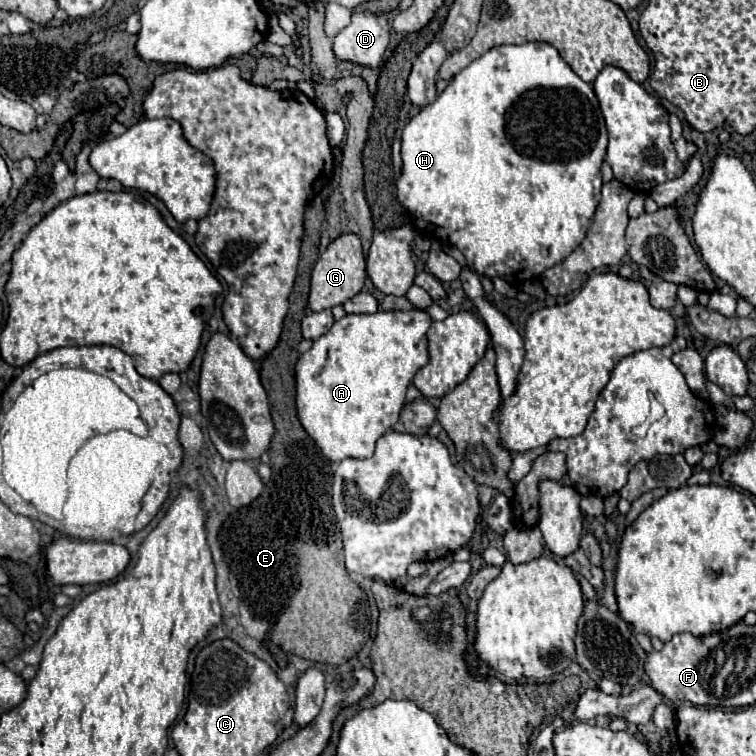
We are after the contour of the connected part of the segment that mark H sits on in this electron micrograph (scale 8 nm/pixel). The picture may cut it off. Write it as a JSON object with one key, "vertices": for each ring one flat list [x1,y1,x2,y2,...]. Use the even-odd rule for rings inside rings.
{"vertices":[[534,41,534,43,522,43,522,45,500,45,492,47,482,57,474,59,466,69,462,69,448,87,436,97,434,103,418,111,410,119,410,123,402,131,402,175,396,179,398,187,398,201,418,219,418,229,424,231,426,237,452,243,458,247,466,261,486,277,504,277,508,283,516,283,522,279,538,277,546,269,554,267,556,263,564,261,584,239,588,227,592,225,592,217,596,213,598,201,600,201,600,187,602,187,602,175,600,165,606,157,606,143,608,133,604,125,604,117,598,105,598,99,594,95,594,89,590,83,582,81,570,65,562,59,556,47,550,43]]}

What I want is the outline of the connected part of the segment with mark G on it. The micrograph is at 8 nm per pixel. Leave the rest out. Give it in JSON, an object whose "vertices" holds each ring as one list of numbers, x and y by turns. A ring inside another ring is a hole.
{"vertices":[[344,233,330,243,330,247,320,255,318,263,314,265,308,305,312,311,324,311,342,305,346,299,360,293,364,281,366,281,366,259,360,245,360,237,354,233]]}

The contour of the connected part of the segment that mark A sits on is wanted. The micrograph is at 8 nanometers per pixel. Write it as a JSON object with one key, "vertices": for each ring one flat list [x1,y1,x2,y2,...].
{"vertices":[[376,311,370,315,344,315,326,335,314,341,312,349,296,363,296,407,298,419,330,461,346,457,366,459,374,455,374,445,400,417,408,383,428,363,426,333,432,319,426,311]]}

